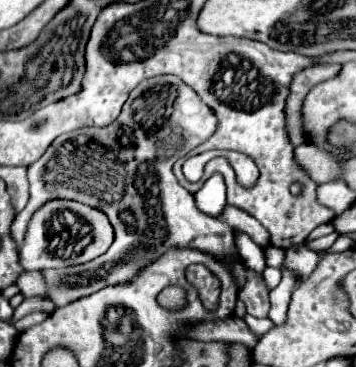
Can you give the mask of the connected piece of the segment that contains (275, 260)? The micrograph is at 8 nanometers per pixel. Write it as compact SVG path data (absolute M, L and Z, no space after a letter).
M269 247L265 249L265 259L267 259L267 265L269 267L281 267L283 263L283 249L277 249L277 247Z

